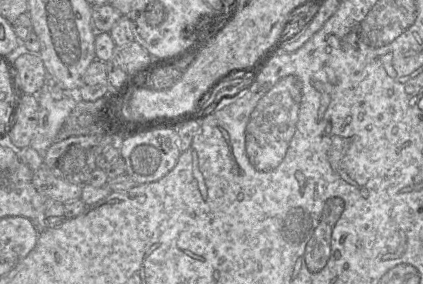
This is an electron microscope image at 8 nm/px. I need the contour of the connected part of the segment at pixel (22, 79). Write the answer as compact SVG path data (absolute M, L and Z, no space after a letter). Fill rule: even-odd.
M23 53L13 62L13 68L23 92L37 95L48 76L40 53Z

